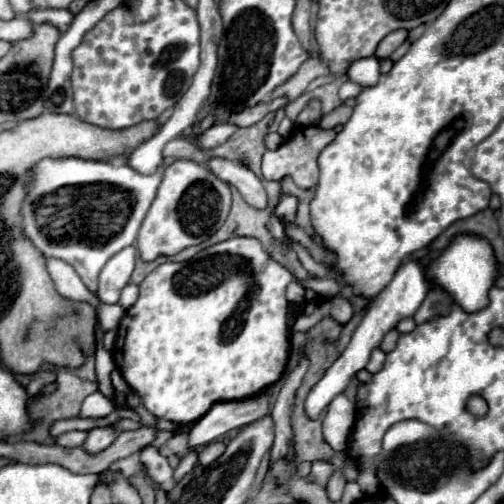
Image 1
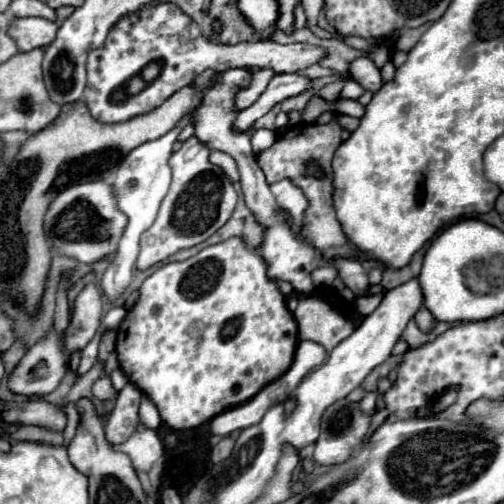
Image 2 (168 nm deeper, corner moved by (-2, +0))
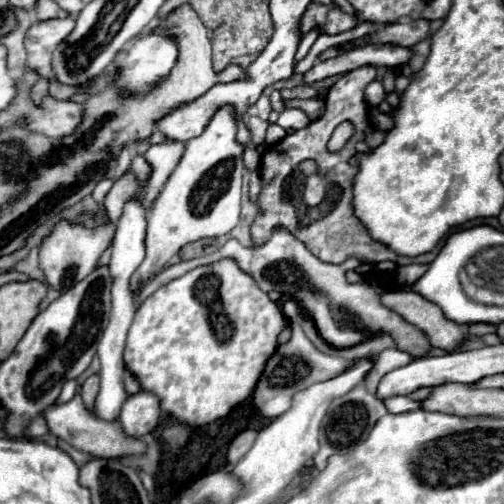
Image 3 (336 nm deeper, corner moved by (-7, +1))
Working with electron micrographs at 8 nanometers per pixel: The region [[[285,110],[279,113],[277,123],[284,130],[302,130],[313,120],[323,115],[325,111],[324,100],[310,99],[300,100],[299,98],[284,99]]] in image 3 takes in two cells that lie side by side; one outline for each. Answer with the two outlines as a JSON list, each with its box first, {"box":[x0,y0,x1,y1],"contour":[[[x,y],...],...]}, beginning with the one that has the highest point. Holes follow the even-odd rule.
[{"box":[284,98,325,121],"contour":[[[299,98],[293,99],[284,99],[285,108],[298,108],[303,110],[308,114],[311,121],[316,120],[323,115],[325,111],[325,102],[324,100],[310,99],[310,100],[300,100]]]},{"box":[276,108,312,132],"contour":[[[289,108],[278,113],[279,117],[276,124],[279,124],[281,128],[288,132],[302,130],[302,128],[305,128],[312,122],[308,114],[298,108]]]}]

